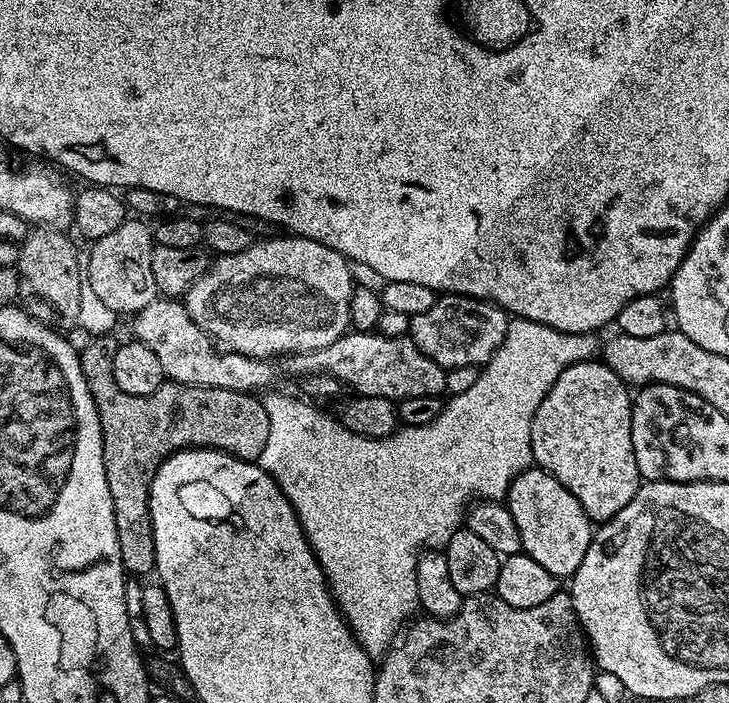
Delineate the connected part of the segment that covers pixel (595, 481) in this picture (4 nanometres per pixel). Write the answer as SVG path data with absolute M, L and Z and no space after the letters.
M593 358L562 370L534 414L533 461L578 498L593 522L614 518L636 497L642 483L632 445L632 402L624 379L608 364Z

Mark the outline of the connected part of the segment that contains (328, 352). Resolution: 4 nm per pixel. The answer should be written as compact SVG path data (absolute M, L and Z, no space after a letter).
M349 331L330 342L330 346L313 352L295 353L287 364L296 378L324 373L340 380L349 389L352 387L353 393L386 398L393 402L406 398L440 396L447 386L446 369L427 357L408 336L386 338L376 332Z

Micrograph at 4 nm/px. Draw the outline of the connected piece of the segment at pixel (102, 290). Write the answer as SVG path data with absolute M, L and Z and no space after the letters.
M129 218L124 221L118 230L106 234L106 238L95 241L91 245L92 253L86 256L86 288L89 293L96 295L96 300L104 308L112 312L141 312L149 302L157 299L156 283L154 282L154 269L150 266L152 249L154 247L154 232L147 228L145 221L140 218Z

